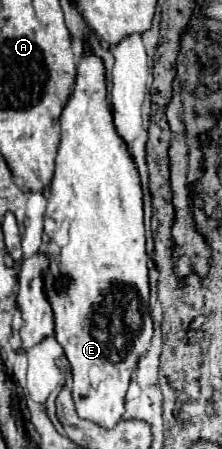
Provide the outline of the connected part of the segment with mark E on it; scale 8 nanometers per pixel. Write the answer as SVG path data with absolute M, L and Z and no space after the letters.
M89 47L83 51L79 65L77 65L77 79L73 85L73 91L69 95L69 101L61 113L61 143L59 143L59 153L55 159L55 173L49 185L49 203L47 203L47 213L45 213L45 233L43 233L43 243L39 251L47 253L51 259L49 271L45 271L45 291L49 297L49 303L53 305L53 315L55 315L55 337L61 343L65 357L73 369L73 401L75 409L81 419L89 419L95 425L103 429L113 429L119 421L123 421L125 413L125 395L127 387L133 375L133 369L137 361L149 351L151 337L153 337L153 319L149 313L149 279L147 279L147 253L145 253L145 229L143 229L143 191L141 191L141 179L139 171L135 167L133 157L129 155L127 143L119 137L113 115L107 103L107 83L105 83L105 65L99 55L95 55Z

